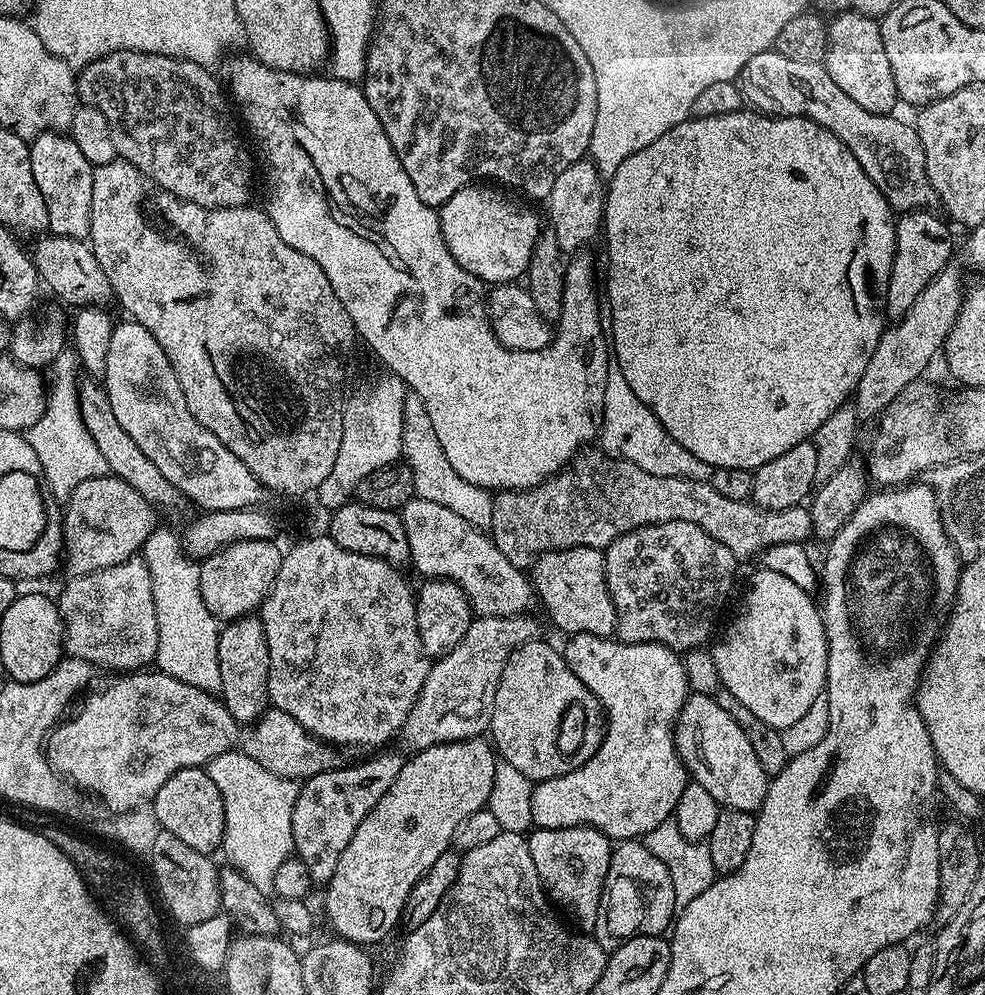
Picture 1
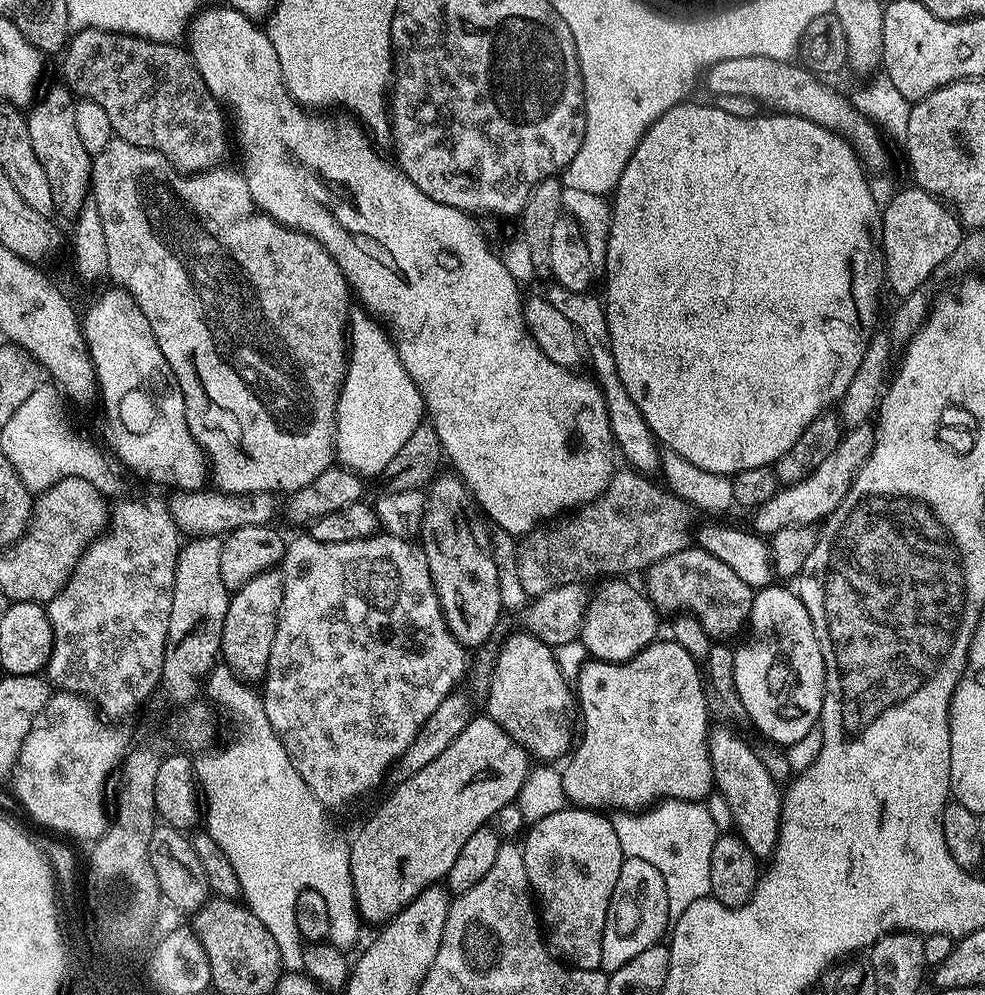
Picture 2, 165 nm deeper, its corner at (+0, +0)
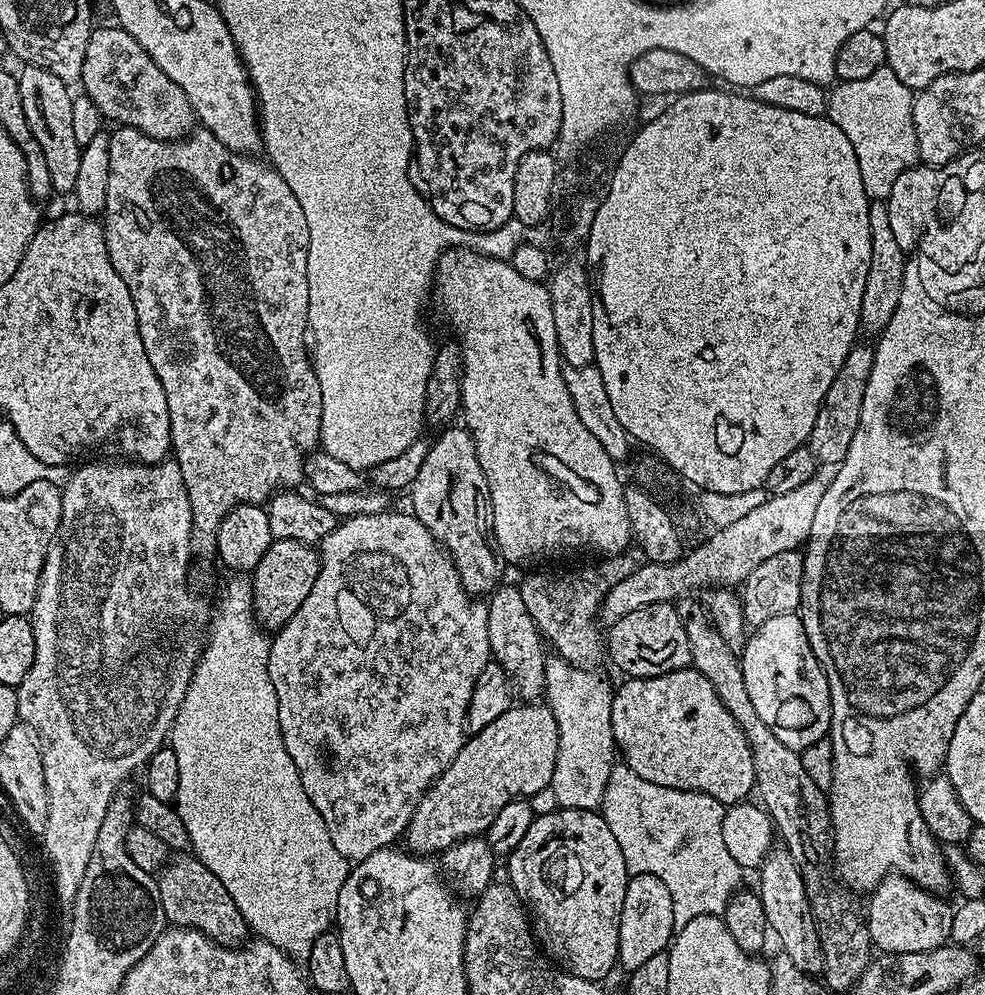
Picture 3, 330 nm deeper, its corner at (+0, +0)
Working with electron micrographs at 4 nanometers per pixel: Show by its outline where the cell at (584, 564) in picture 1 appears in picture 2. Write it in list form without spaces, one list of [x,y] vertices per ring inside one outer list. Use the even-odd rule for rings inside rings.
[[[616,582],[612,589],[605,596],[600,596],[591,601],[588,615],[584,622],[584,631],[582,633],[582,643],[585,650],[588,651],[592,660],[605,660],[611,664],[621,664],[630,658],[634,658],[646,646],[656,643],[658,633],[656,627],[659,626],[661,617],[658,615],[658,609],[643,591],[631,588],[628,582]]]

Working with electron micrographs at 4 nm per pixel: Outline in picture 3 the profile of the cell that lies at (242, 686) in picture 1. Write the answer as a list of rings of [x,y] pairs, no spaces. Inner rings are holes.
[[[273,540],[266,554],[262,554],[262,562],[258,562],[250,574],[252,610],[257,624],[265,630],[280,629],[292,617],[294,610],[306,602],[319,569],[320,554],[313,545],[293,540]]]

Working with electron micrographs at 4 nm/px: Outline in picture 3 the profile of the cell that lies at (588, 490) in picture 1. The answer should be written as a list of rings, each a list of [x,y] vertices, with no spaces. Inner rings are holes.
[[[612,554],[600,564],[600,572],[592,572],[583,580],[580,576],[559,576],[556,572],[532,572],[524,581],[519,581],[518,587],[522,594],[522,599],[526,605],[526,610],[530,610],[530,618],[538,626],[541,636],[550,645],[551,651],[560,656],[573,668],[583,668],[592,670],[596,664],[606,656],[606,640],[602,635],[601,625],[598,623],[597,616],[600,610],[600,602],[604,598],[605,591],[617,584],[626,574],[630,574],[638,566],[638,560],[629,554]]]

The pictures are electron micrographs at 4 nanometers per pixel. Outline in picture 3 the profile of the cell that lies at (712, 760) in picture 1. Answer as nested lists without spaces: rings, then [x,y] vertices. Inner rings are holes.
[[[773,846],[764,855],[758,875],[758,895],[762,910],[766,910],[766,922],[771,935],[780,943],[779,951],[788,956],[790,962],[798,966],[798,970],[819,977],[822,973],[822,942],[818,942],[812,904],[806,898],[806,886],[802,882],[802,874],[798,874],[798,866],[794,866],[794,858],[790,858],[790,850],[783,846]]]

